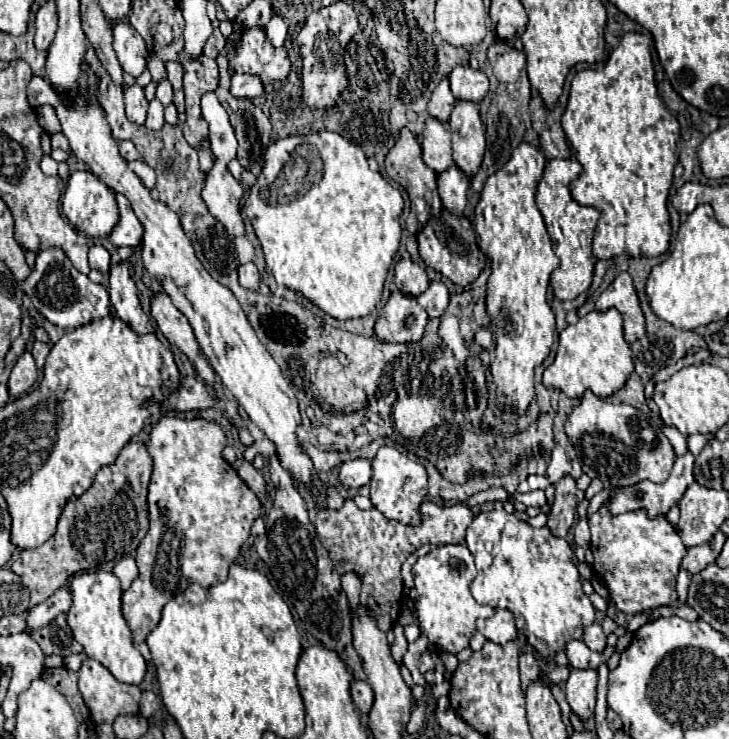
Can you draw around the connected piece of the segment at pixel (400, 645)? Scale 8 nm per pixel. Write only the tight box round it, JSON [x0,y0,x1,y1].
[392,623,408,665]

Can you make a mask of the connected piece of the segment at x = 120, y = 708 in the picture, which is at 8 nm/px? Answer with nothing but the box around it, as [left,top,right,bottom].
[78,659,142,723]

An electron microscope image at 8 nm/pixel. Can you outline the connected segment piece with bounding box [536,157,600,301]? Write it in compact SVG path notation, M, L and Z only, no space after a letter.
M574 157L552 159L552 161L546 163L546 169L544 169L544 175L538 183L538 193L536 193L538 209L544 217L548 235L552 239L554 253L560 259L560 267L554 269L552 275L550 275L550 285L554 289L556 299L560 299L560 301L576 299L580 293L584 293L590 287L592 273L594 273L594 263L596 263L596 259L592 255L592 235L594 235L600 213L594 207L578 205L570 195L570 183L582 171L582 165Z

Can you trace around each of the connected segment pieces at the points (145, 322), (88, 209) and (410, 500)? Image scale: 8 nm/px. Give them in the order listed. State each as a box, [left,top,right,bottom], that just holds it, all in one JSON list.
[[110,261,156,333],[62,171,118,237],[370,445,428,525]]

